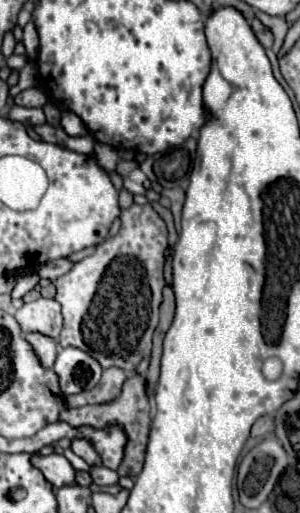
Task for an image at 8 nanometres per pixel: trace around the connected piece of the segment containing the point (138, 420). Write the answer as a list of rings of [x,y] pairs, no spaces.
[[[133,374],[125,380],[123,384],[123,390],[121,394],[111,400],[111,402],[105,402],[105,404],[87,404],[87,406],[81,406],[81,408],[63,408],[61,412],[61,420],[67,422],[67,424],[73,424],[73,426],[83,426],[83,424],[89,424],[93,428],[103,428],[107,424],[123,424],[125,430],[127,430],[127,436],[129,436],[129,442],[125,446],[125,458],[119,466],[119,476],[129,476],[129,478],[137,478],[141,468],[143,468],[143,462],[145,462],[145,450],[147,450],[147,434],[149,434],[149,410],[151,410],[151,404],[149,404],[149,384],[145,380],[145,376],[141,374]]]

